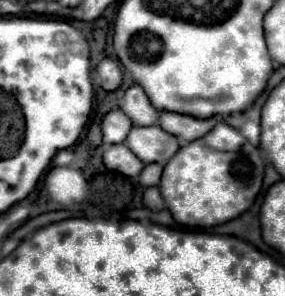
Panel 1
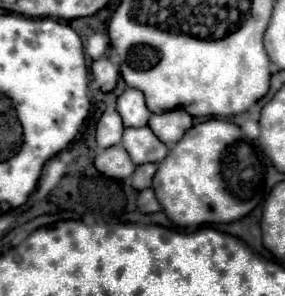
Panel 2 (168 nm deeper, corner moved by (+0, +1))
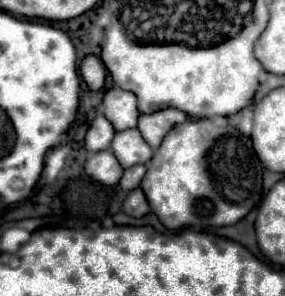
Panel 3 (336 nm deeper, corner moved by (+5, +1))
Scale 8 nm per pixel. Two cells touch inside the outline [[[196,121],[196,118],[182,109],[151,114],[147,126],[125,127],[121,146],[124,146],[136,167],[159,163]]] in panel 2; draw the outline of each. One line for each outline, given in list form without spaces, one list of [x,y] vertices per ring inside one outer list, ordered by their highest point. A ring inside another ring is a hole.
[[[182,109],[169,110],[164,113],[151,114],[148,125],[156,137],[173,148],[196,122],[196,118]]]
[[[149,126],[125,127],[121,135],[121,146],[124,146],[136,167],[146,163],[162,162],[169,153],[168,146],[156,137]]]

